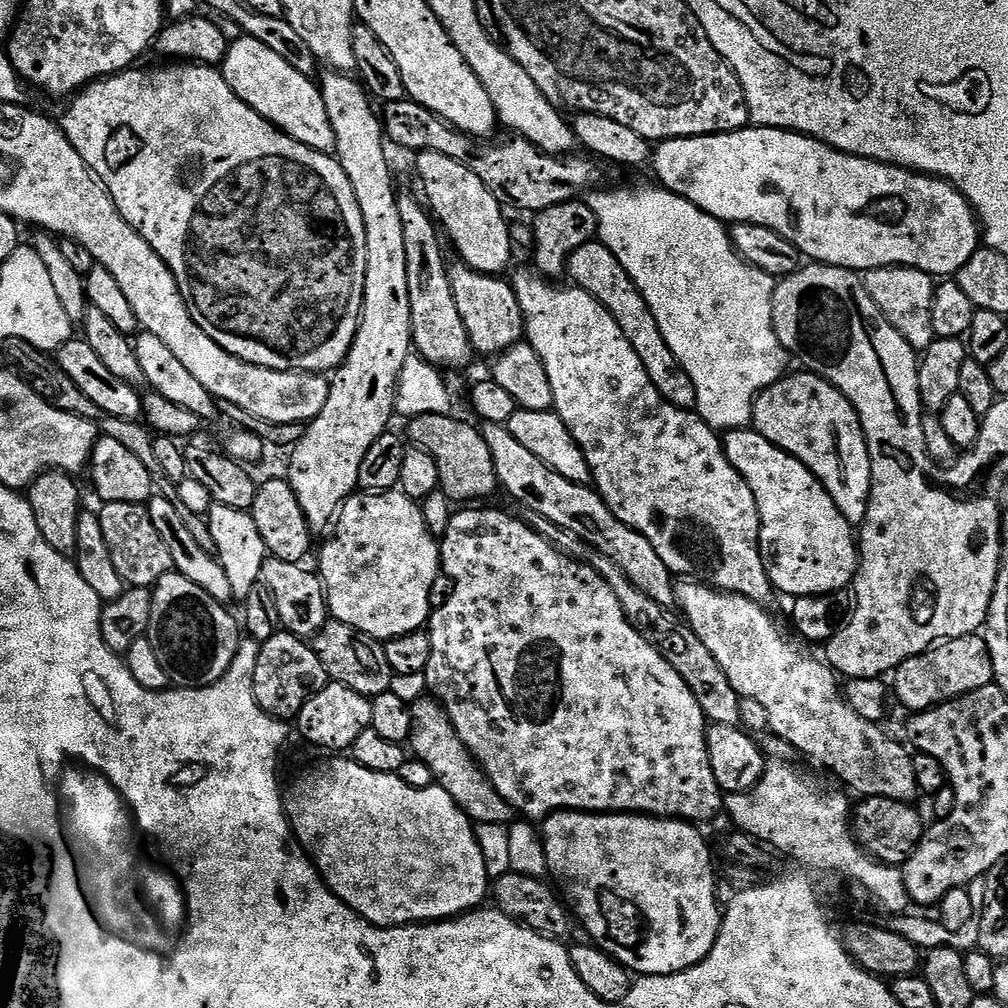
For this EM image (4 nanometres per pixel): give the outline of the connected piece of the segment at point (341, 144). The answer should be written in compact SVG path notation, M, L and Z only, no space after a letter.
M335 70L325 73L318 80L318 87L325 100L330 126L336 135L334 156L339 160L346 178L350 178L354 198L358 198L358 210L362 210L362 222L366 226L366 286L360 325L352 348L348 351L348 358L331 373L326 406L322 406L319 414L305 427L304 437L290 452L292 461L288 464L286 479L292 485L298 506L302 506L302 514L306 514L308 528L314 534L327 533L345 500L357 491L362 458L366 458L366 450L374 446L376 439L389 431L391 424L388 423L396 412L396 383L406 358L414 348L410 322L410 286L406 278L406 238L402 234L402 214L398 214L398 191L392 185L392 168L384 153L384 126L377 109L376 112L372 109L373 101L365 85L355 75Z

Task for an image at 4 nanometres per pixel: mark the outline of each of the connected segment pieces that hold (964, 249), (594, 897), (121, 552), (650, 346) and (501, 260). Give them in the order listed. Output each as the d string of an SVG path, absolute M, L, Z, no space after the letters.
M749 126L739 128L737 132L719 132L713 136L691 136L690 138L662 140L655 145L650 157L650 168L656 171L656 176L660 179L657 181L663 187L676 196L686 198L694 206L701 208L707 216L712 216L715 220L721 222L727 222L729 225L757 224L758 226L766 226L778 234L782 234L782 238L786 238L794 246L798 246L801 257L818 264L828 264L831 268L848 268L857 274L869 272L872 268L903 266L905 268L917 268L933 278L952 278L955 277L959 268L966 266L966 262L970 262L970 258L982 244L982 229L977 221L976 213L968 205L966 197L947 180L923 174L913 174L906 168L896 167L895 164L879 164L877 160L863 160L860 156L851 156L845 152L839 152L837 148L819 143L810 136L803 136L800 132L788 132L784 128Z
M571 810L553 812L543 821L542 839L548 872L551 878L553 876L564 887L563 899L570 905L575 919L584 928L585 933L608 955L613 956L619 964L623 964L633 974L639 974L641 977L672 976L675 972L685 972L687 968L702 963L708 957L718 938L722 919L722 908L718 903L718 879L716 880L715 874L712 873L712 852L708 849L703 834L696 828L699 827L695 823L679 818L661 818L647 814L597 814Z
M130 502L101 503L98 515L102 522L102 535L106 537L106 547L110 549L110 558L114 562L114 570L124 579L125 585L130 588L151 589L170 571L174 565L170 546L162 542L154 522L150 522L150 514L143 504Z
M599 242L578 246L578 250L574 250L574 254L568 260L566 272L569 277L572 275L571 283L575 287L593 296L603 308L608 310L614 322L618 322L622 334L626 334L634 354L638 354L650 382L654 382L660 397L676 408L695 409L696 391L694 382L690 382L690 374L686 374L682 362L674 358L674 350L666 346L666 338L662 338L662 330L658 330L658 322L654 322L654 314L646 298L642 298L630 274L622 270L622 262L618 262L618 258L610 254L607 246Z
M422 152L415 160L416 172L424 183L423 199L443 235L452 239L459 259L487 276L500 276L504 271L507 273L513 267L514 253L510 220L504 217L505 209L500 200L490 194L486 182L482 182L474 170L462 166L462 162L446 158L446 154Z

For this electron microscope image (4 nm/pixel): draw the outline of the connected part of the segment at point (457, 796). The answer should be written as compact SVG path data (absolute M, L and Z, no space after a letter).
M425 694L413 701L410 707L412 710L411 755L415 759L426 762L426 766L430 766L430 774L434 774L439 788L446 790L446 794L454 798L454 802L467 814L473 825L484 823L511 825L514 813L510 802L506 802L506 798L502 798L502 794L494 790L494 786L470 754L470 750L466 750L443 704L431 695Z

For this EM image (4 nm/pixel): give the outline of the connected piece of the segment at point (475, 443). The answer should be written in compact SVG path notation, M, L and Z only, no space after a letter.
M422 414L411 417L407 424L407 439L434 458L440 479L439 491L445 492L449 500L484 502L492 491L500 488L500 479L494 470L494 457L490 455L490 446L486 446L486 438L479 427L459 420L456 414Z

